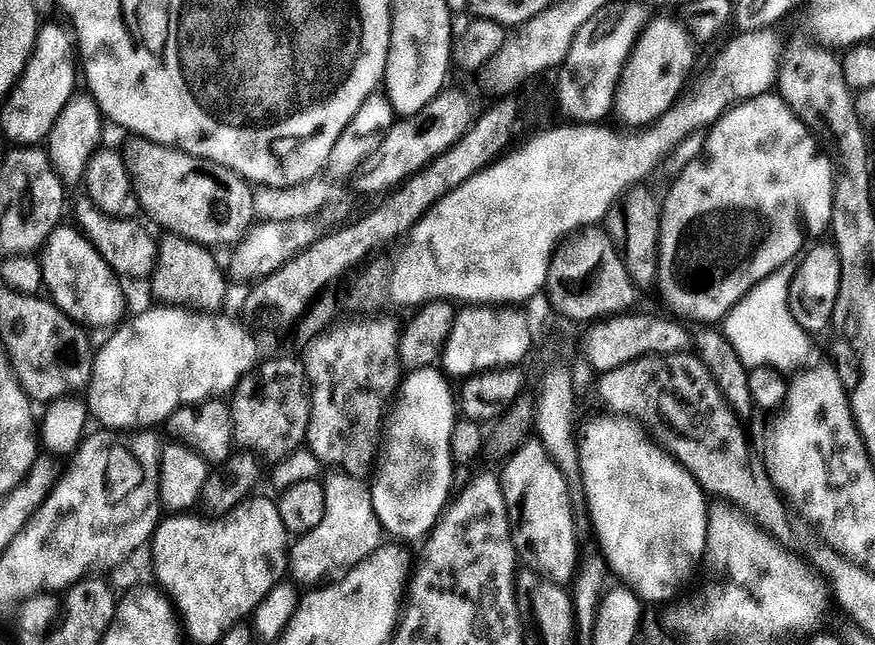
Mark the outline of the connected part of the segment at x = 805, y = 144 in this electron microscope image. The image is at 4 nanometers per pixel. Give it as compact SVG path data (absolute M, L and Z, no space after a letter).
M769 94L759 96L753 100L745 100L735 108L728 109L715 124L711 125L707 133L708 142L704 146L704 160L696 164L696 168L688 168L684 172L684 184L676 184L668 201L663 201L662 216L666 221L669 233L675 228L688 228L688 236L704 236L704 224L712 220L720 220L720 212L732 212L736 216L736 228L732 228L732 264L736 264L736 272L732 272L732 300L740 303L736 296L744 299L740 292L747 296L744 288L752 291L757 284L763 282L770 275L779 272L784 266L780 260L791 265L797 256L805 251L800 245L800 216L808 220L808 228L812 232L825 234L820 228L828 232L834 222L828 218L828 208L837 211L838 208L838 167L827 156L820 152L820 144L811 127L805 124L793 112L785 100L779 95Z

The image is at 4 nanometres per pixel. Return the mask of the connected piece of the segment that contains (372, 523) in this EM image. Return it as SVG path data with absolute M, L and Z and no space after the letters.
M347 471L333 472L336 473L324 484L327 514L322 526L318 526L318 530L307 536L299 537L290 548L290 576L297 585L327 585L333 578L364 563L369 556L375 556L381 547L382 529L380 520L376 517L371 487L347 476L344 473Z

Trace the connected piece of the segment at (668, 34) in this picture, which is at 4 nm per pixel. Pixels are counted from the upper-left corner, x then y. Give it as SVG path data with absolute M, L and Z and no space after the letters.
M671 15L661 16L664 17L654 22L652 20L639 34L636 47L622 68L623 75L615 93L614 104L620 107L620 112L628 123L625 125L628 126L651 126L661 120L675 106L676 101L685 95L689 87L688 75L696 64L698 48L692 33L683 23L680 25L678 21L671 20L668 17Z

